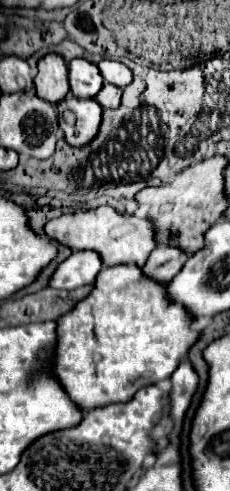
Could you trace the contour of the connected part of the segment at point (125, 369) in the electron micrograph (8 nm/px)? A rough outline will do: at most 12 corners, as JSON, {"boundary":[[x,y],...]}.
{"boundary":[[133,264],[57,322],[85,412],[169,378],[201,338]]}

